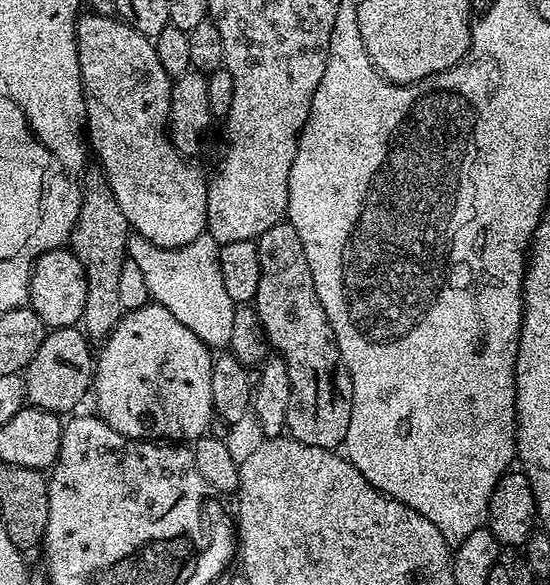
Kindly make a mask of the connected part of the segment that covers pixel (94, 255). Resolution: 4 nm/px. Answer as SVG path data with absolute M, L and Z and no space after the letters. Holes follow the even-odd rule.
M87 171L84 176L85 188L82 192L80 214L70 235L69 249L80 258L88 282L88 294L84 314L80 321L91 341L101 342L110 331L122 321L124 309L120 302L120 266L128 259L126 237L131 235L130 223L124 218L110 185L104 182L101 171ZM86 178L86 182L85 182Z

